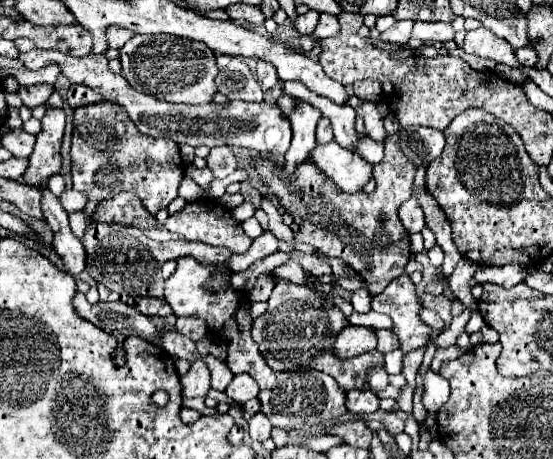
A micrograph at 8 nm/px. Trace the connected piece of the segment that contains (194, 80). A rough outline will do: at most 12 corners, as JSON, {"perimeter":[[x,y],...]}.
{"perimeter":[[134,35],[122,77],[170,103],[212,101],[206,43]]}

